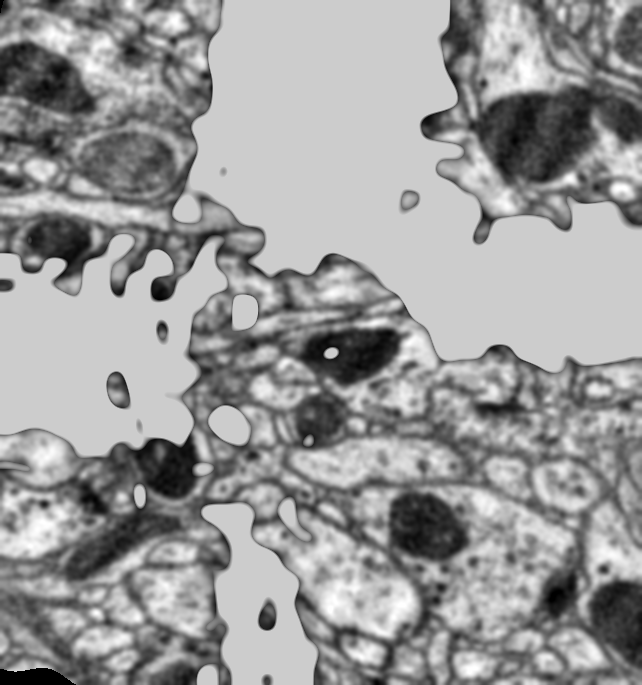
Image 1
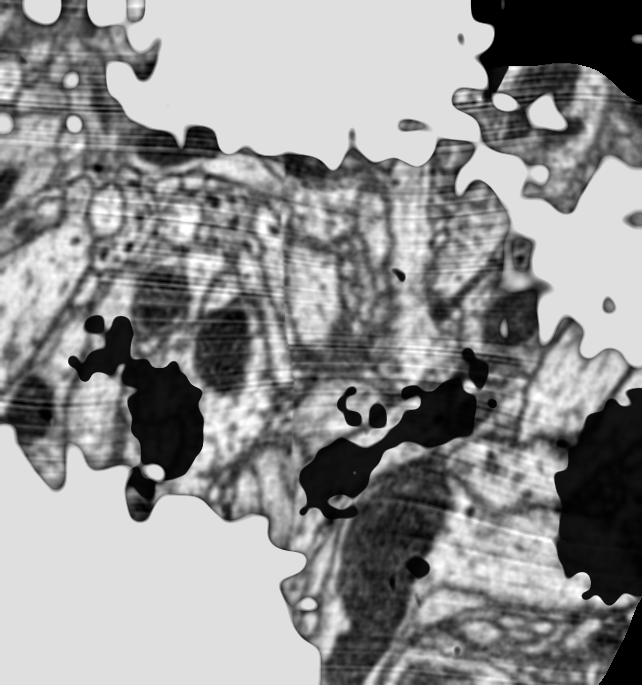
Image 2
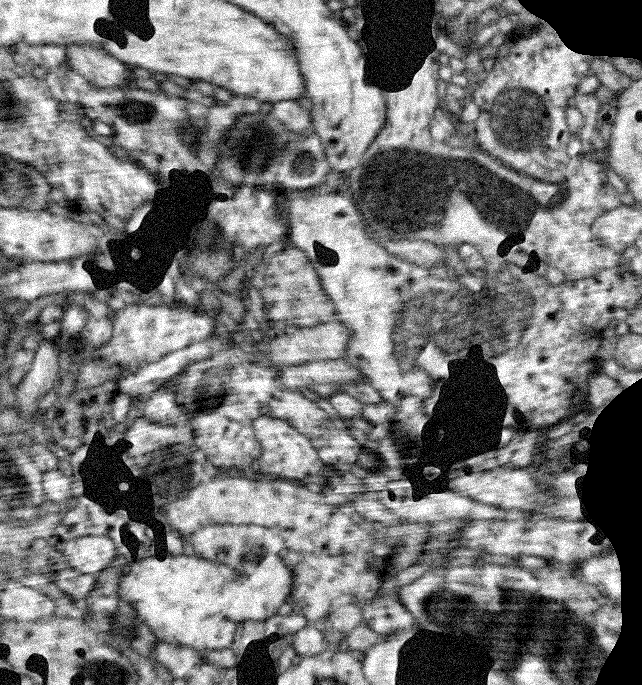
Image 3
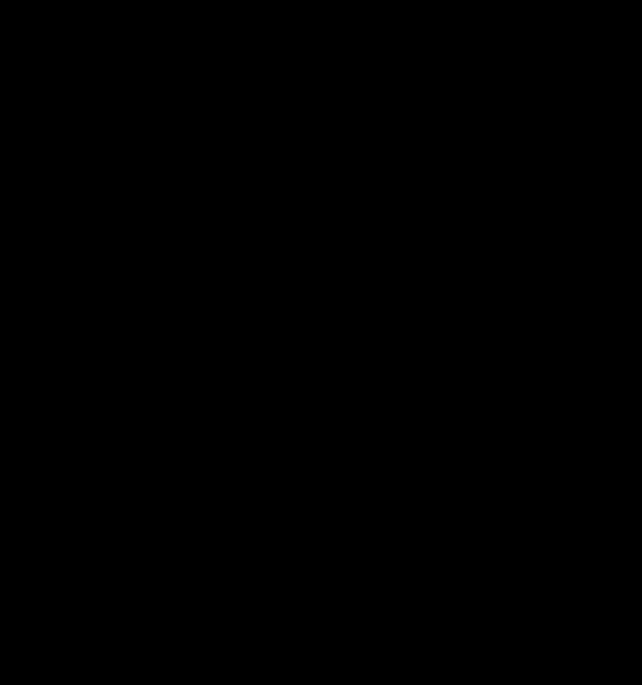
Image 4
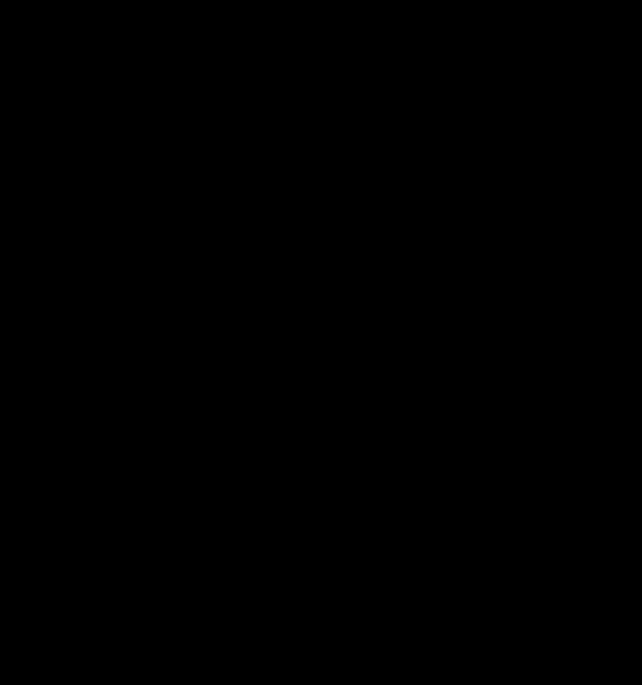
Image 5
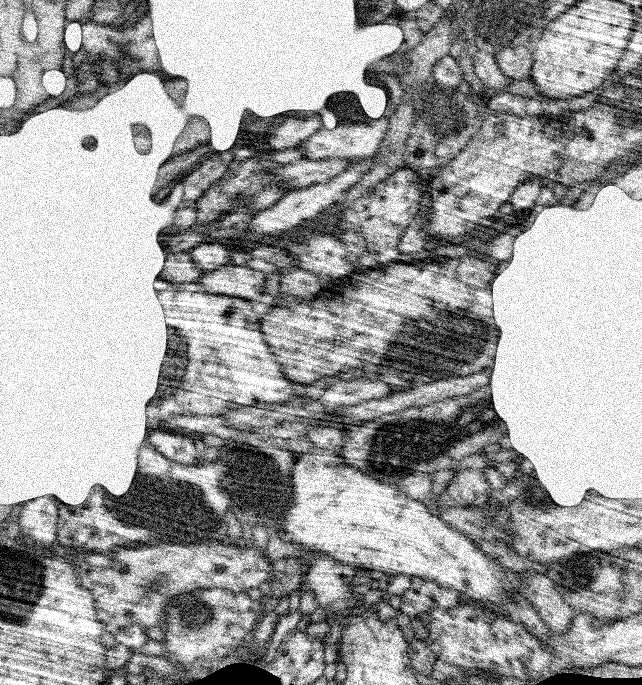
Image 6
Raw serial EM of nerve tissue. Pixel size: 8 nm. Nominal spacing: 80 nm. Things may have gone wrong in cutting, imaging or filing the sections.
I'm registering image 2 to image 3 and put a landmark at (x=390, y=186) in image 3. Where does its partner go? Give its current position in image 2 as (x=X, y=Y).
(x=404, y=514)

